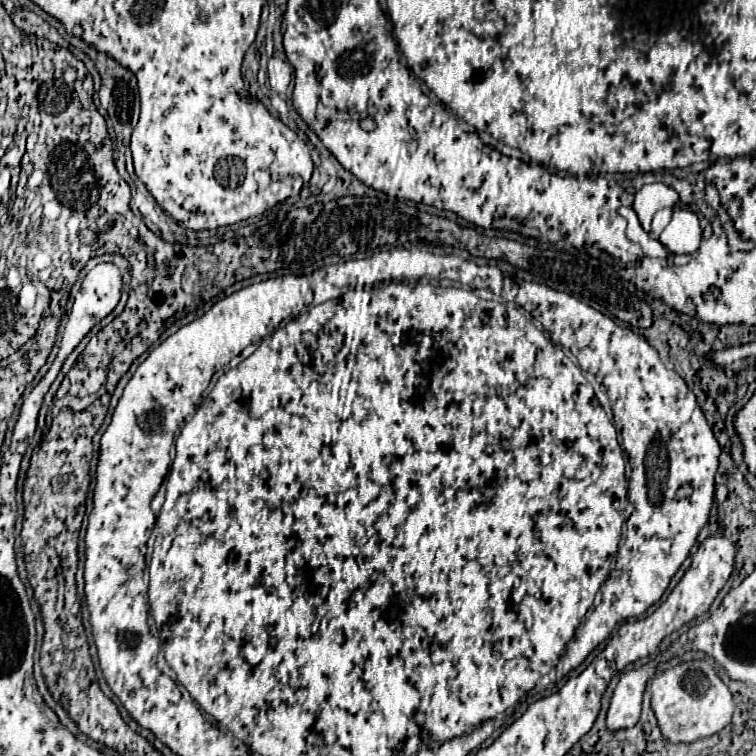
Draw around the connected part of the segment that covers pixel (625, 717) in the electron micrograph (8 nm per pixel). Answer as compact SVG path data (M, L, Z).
M650 661L620 677L620 681L614 689L612 701L610 701L608 715L606 715L608 731L630 729L638 723L644 687L646 687L646 681L650 677L654 677L654 671L656 671L656 663Z

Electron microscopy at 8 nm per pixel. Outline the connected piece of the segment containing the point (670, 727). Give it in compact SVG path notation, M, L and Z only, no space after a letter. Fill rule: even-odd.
M688 661L652 681L652 709L662 735L670 743L692 743L726 727L734 713L734 701L728 687L706 661Z

